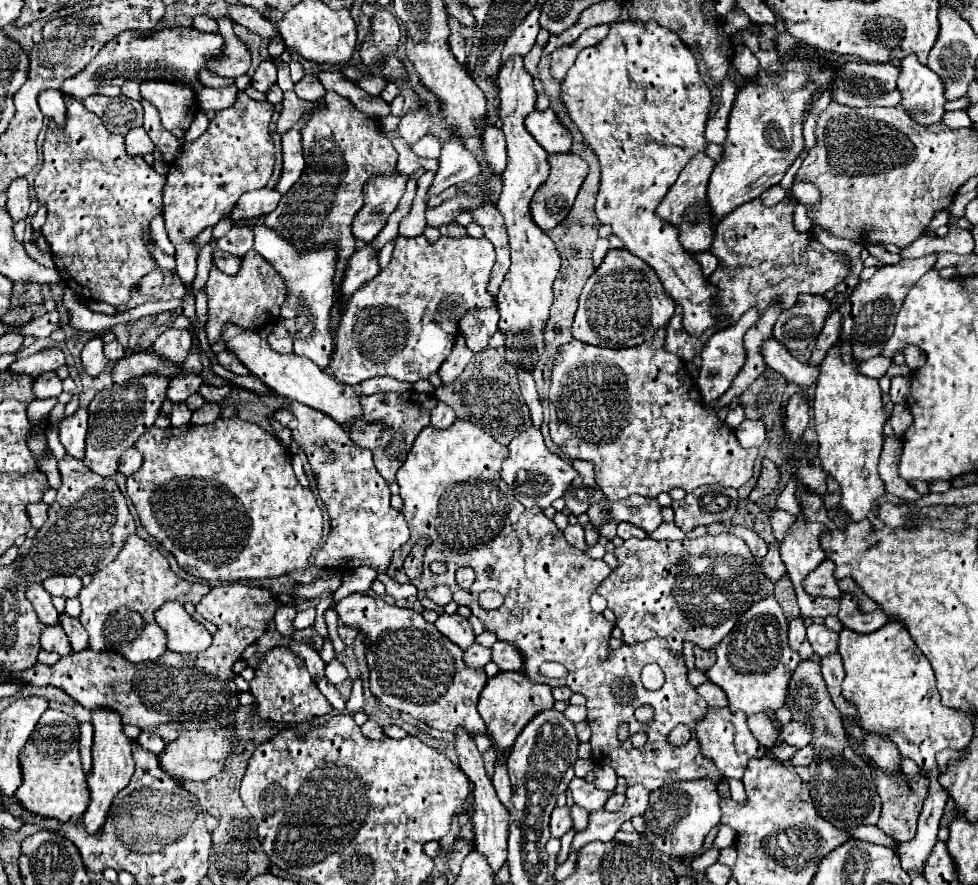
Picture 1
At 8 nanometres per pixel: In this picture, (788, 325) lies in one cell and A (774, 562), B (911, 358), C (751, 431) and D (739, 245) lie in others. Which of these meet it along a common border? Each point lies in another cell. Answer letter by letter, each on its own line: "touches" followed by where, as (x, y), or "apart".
A: apart
B: apart
C: apart
D: touches (799, 295)

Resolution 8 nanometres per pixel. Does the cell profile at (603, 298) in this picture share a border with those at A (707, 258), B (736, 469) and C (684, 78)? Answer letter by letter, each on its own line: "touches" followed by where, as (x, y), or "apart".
A: apart
B: touches (618, 348)
C: touches (634, 254)

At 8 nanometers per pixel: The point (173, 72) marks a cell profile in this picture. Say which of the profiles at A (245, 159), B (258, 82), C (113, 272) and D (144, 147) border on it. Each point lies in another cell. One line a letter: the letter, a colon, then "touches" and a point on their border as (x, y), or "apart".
A: apart
B: apart
C: touches (73, 97)
D: apart

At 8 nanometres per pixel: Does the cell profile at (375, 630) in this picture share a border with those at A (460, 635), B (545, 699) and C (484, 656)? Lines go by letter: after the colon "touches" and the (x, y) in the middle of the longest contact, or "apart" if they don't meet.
A: touches (446, 637)
B: touches (478, 710)
C: touches (466, 664)

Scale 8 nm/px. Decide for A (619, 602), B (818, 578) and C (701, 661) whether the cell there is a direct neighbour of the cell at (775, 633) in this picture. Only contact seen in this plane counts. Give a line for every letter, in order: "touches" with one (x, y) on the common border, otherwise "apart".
A: touches (734, 625)
B: apart
C: touches (714, 662)

